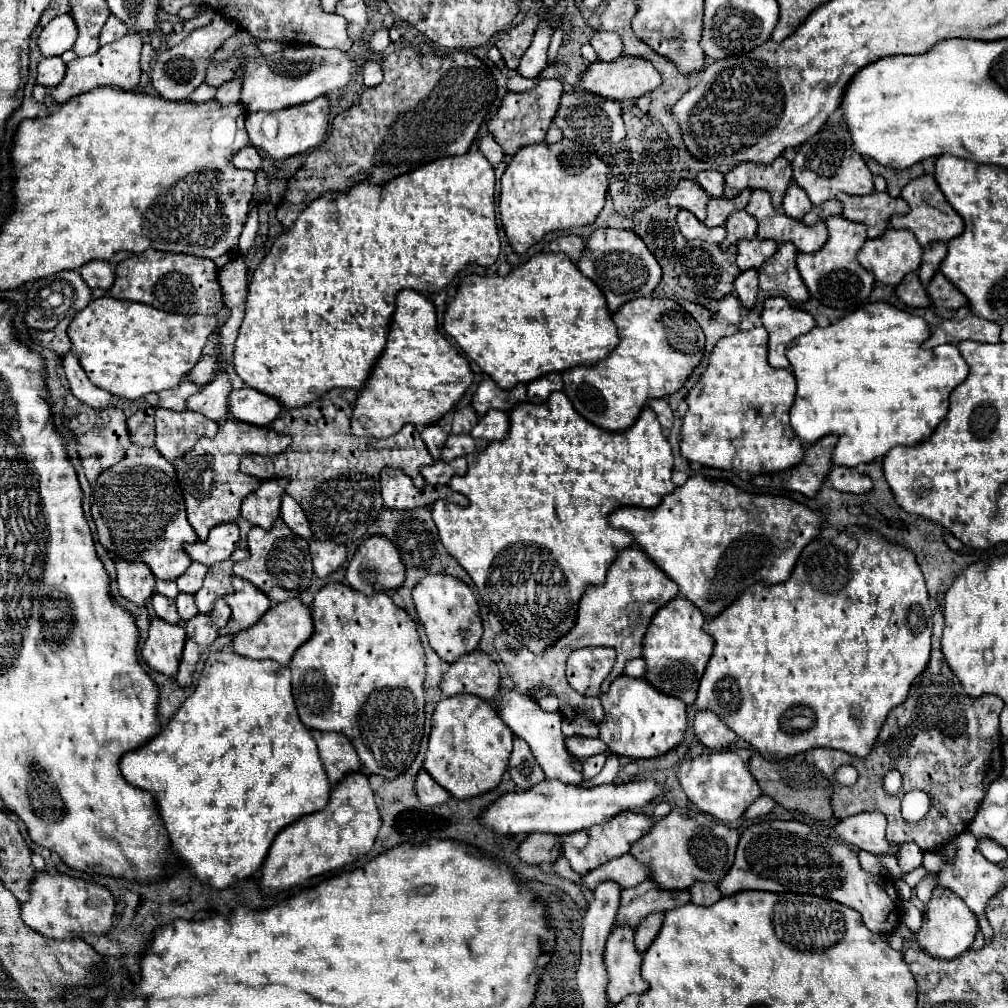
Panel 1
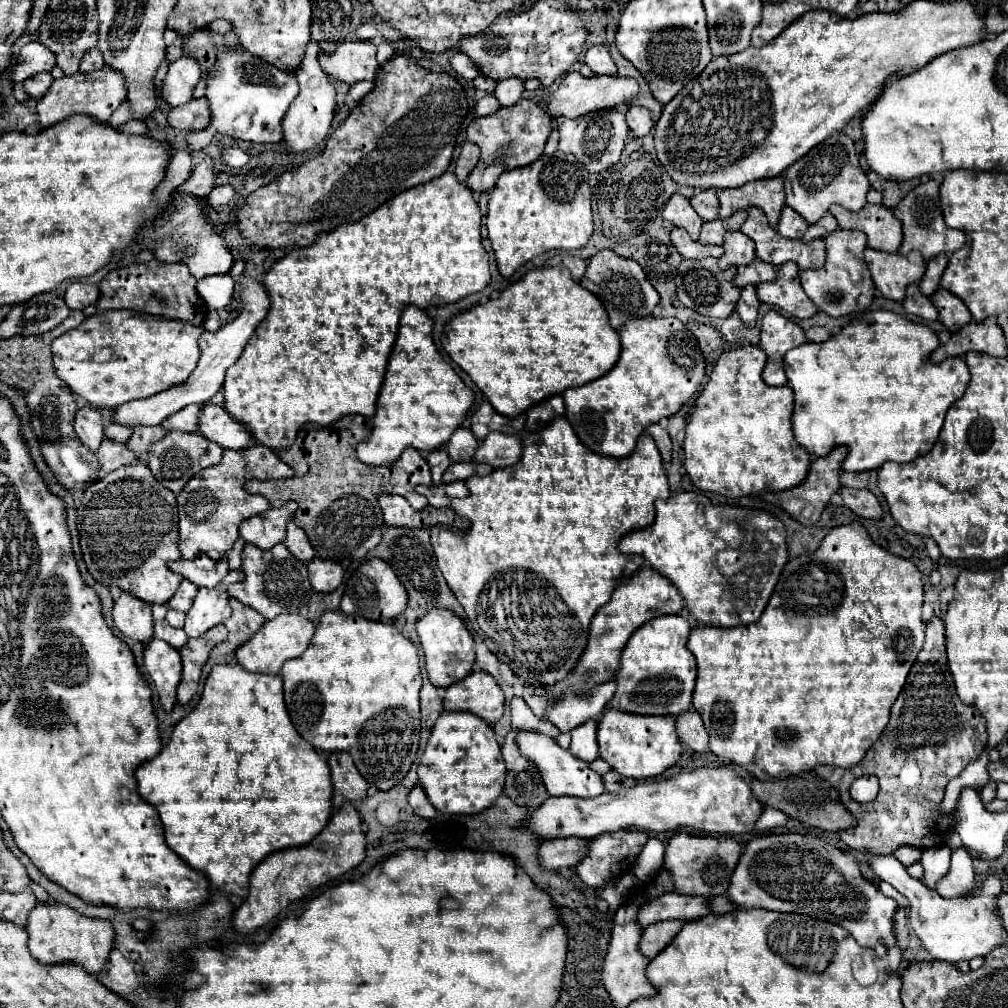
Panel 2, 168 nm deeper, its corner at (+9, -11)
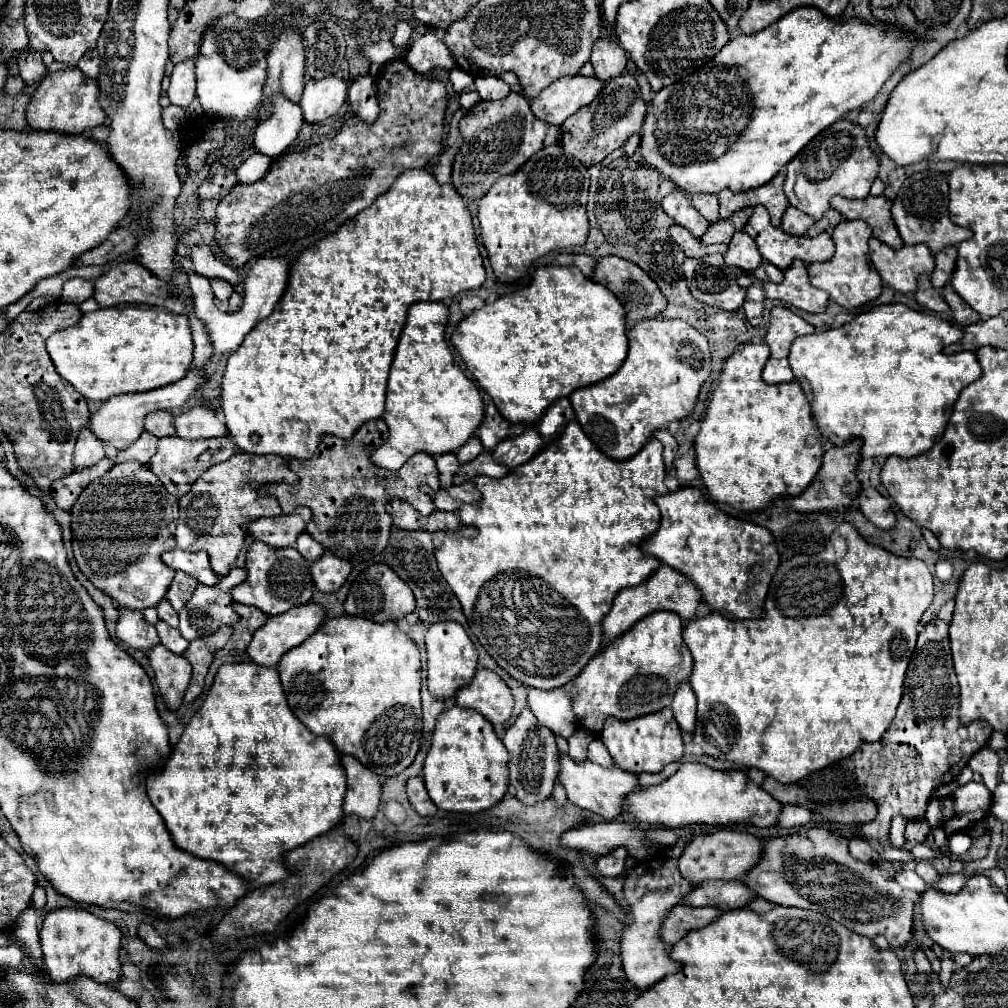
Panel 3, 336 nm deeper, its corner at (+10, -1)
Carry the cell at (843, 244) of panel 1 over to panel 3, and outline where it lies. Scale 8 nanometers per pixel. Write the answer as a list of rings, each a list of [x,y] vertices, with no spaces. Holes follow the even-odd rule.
[[[855,219],[855,221],[841,221],[833,233],[833,243],[835,243],[835,255],[833,259],[829,261],[823,261],[823,263],[811,263],[807,267],[809,271],[809,281],[813,287],[817,289],[823,289],[829,293],[829,297],[845,307],[845,309],[853,309],[853,307],[859,307],[859,305],[865,305],[873,299],[879,297],[881,293],[881,277],[879,273],[875,271],[871,259],[869,259],[869,237],[871,237],[871,227],[865,225],[861,219]]]

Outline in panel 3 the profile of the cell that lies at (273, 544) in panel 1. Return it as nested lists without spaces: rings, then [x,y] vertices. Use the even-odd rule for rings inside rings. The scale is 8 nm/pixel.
[[[253,541],[253,545],[247,551],[245,569],[247,569],[247,579],[239,587],[233,587],[231,597],[237,603],[253,605],[265,611],[267,615],[279,615],[291,607],[305,605],[311,601],[315,593],[315,583],[311,579],[309,561],[293,547],[273,549],[273,547],[265,547],[265,543]]]

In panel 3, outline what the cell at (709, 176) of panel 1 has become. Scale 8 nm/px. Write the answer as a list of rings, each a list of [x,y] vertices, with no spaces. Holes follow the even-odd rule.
[[[693,193],[691,195],[691,203],[693,207],[705,217],[709,219],[709,223],[719,219],[719,203],[717,203],[717,195],[709,195],[709,193]]]

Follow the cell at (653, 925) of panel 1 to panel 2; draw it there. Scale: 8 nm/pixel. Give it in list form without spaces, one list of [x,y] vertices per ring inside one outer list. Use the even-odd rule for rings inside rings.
[[[662,921],[662,923],[654,923],[644,927],[642,933],[642,941],[640,941],[640,949],[642,953],[652,959],[656,957],[666,945],[670,945],[670,941],[674,939],[674,935],[682,929],[686,921]]]

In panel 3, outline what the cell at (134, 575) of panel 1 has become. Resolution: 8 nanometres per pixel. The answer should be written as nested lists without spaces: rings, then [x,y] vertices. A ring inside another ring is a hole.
[[[125,611],[117,619],[117,637],[133,649],[149,651],[153,645],[159,643],[159,635],[151,623],[145,621],[141,611]]]

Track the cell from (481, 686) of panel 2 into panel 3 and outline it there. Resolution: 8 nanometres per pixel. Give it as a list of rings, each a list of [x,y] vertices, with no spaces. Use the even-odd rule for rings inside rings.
[[[479,669],[469,685],[457,689],[455,705],[475,709],[495,725],[505,723],[511,717],[513,695],[495,671]]]

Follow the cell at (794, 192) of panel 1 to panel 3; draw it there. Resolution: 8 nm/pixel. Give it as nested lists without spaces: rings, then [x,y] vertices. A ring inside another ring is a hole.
[[[789,207],[789,209],[785,211],[783,219],[781,219],[781,229],[783,229],[785,233],[789,233],[789,235],[805,235],[805,231],[807,231],[813,223],[815,223],[815,221],[813,221],[809,215],[801,213],[801,211],[795,209],[795,207]]]

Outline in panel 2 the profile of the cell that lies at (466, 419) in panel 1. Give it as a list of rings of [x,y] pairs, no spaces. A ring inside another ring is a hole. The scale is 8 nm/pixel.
[[[466,427],[456,429],[446,445],[446,451],[452,461],[472,461],[476,449],[478,449],[478,439]]]

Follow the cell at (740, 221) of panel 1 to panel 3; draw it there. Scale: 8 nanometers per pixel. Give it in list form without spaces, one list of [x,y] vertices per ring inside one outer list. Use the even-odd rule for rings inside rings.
[[[745,231],[733,233],[733,239],[729,243],[729,251],[725,253],[725,265],[739,267],[743,271],[753,271],[761,265],[763,257],[757,251],[755,241]]]

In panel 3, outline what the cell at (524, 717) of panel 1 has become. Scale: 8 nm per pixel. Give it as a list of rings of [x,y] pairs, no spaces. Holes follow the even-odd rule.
[[[559,753],[559,775],[557,775],[557,783],[561,783],[567,791],[567,797],[573,805],[593,811],[605,819],[613,819],[619,815],[621,811],[621,801],[623,795],[627,795],[629,791],[633,791],[637,785],[637,777],[629,771],[619,769],[617,765],[605,769],[589,759],[577,763],[575,759],[571,759],[567,753]]]

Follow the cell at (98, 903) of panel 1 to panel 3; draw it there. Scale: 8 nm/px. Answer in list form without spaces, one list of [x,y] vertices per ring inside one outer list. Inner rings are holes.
[[[77,907],[53,909],[43,917],[39,929],[39,943],[43,951],[43,965],[49,977],[57,983],[69,981],[75,975],[87,975],[99,983],[113,983],[121,977],[119,961],[121,931],[115,923],[95,917],[93,913]]]

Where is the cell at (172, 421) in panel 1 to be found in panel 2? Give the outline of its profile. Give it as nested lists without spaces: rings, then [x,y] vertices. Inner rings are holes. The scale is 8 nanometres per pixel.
[[[166,433],[166,437],[150,447],[148,467],[154,473],[156,481],[162,483],[166,489],[180,493],[184,485],[202,469],[208,469],[212,465],[218,465],[222,461],[224,449],[220,445],[214,445],[212,441],[206,441],[204,437],[198,437],[198,433]]]

